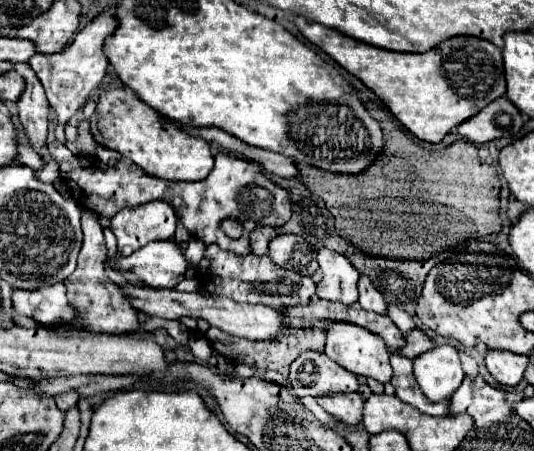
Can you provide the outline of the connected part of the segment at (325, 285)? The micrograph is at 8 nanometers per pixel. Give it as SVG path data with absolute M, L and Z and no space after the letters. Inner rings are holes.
M320 248L316 256L322 280L318 282L316 294L326 300L338 300L344 304L352 304L358 300L358 270L352 266L352 262L338 252L332 252L328 248Z

